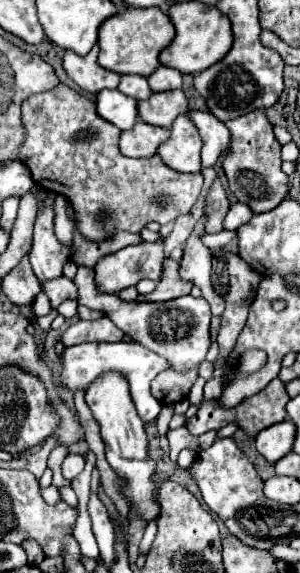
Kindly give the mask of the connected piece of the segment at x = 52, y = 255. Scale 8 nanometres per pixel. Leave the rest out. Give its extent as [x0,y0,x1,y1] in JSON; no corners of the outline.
[29,192,71,282]

